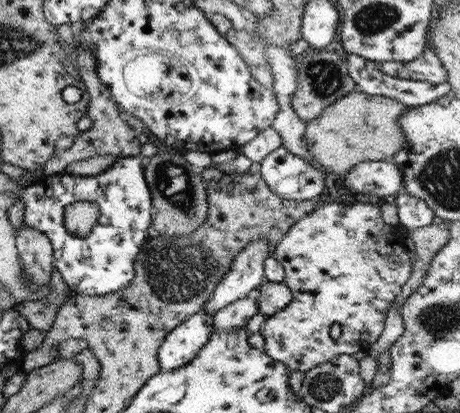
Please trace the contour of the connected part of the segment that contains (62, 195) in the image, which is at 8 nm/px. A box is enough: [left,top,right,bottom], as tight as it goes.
[20,156,153,296]

